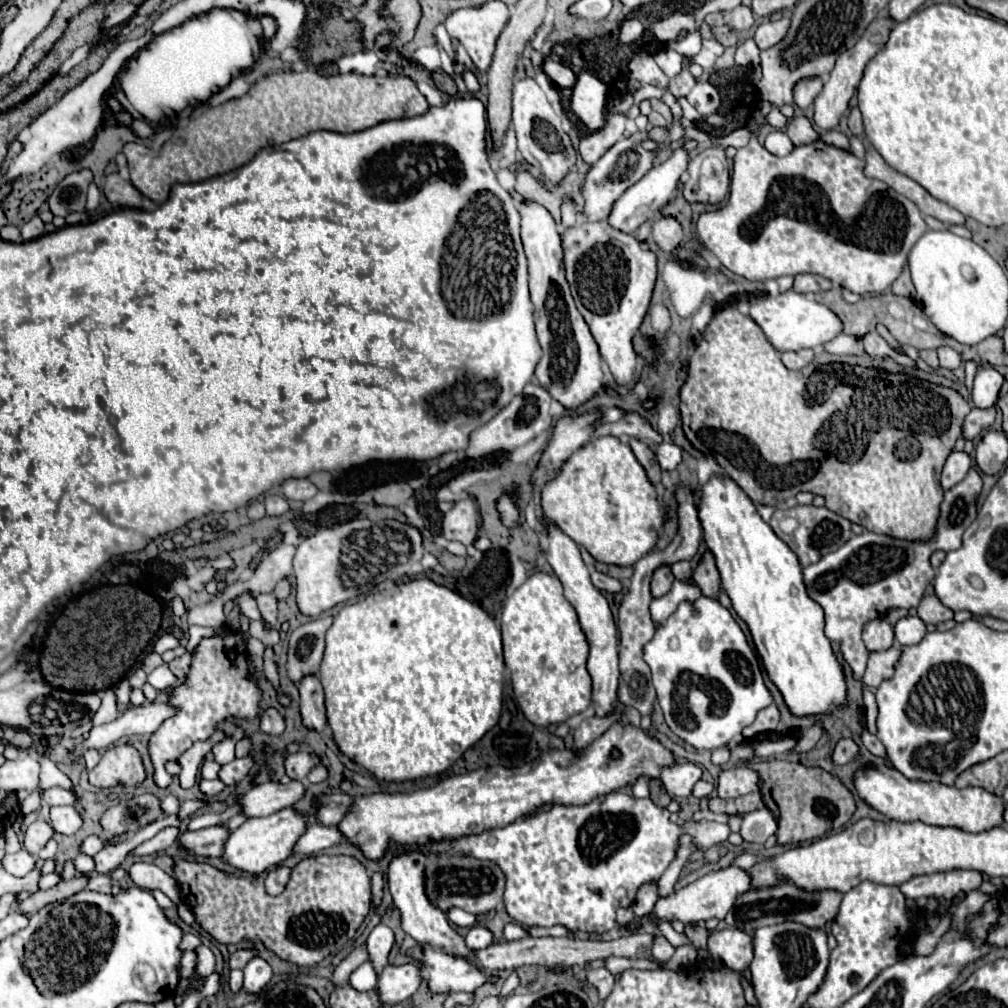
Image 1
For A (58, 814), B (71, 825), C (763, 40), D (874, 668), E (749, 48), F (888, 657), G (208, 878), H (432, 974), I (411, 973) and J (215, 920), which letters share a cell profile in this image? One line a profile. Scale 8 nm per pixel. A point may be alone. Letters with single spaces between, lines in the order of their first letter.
A B
C
D F
E
G J
H
I

